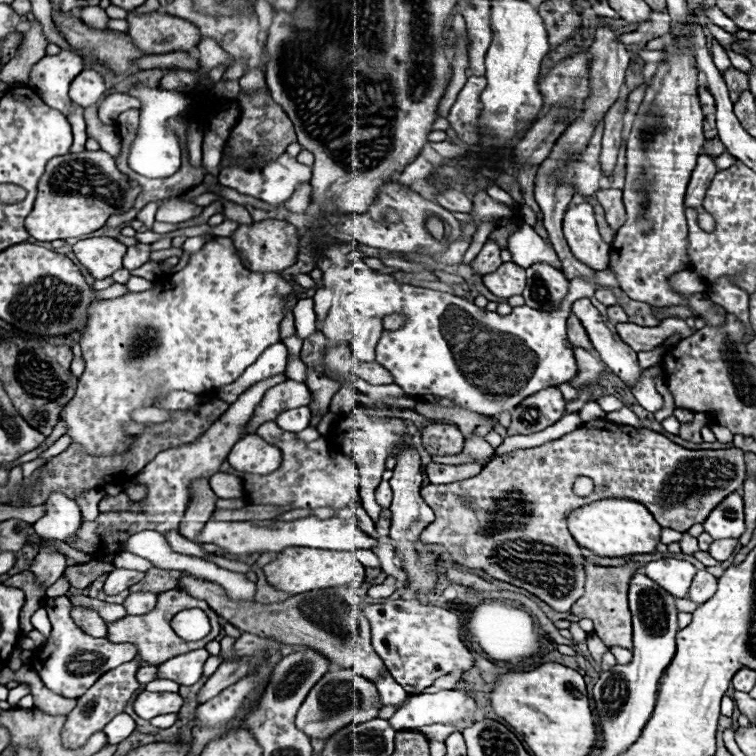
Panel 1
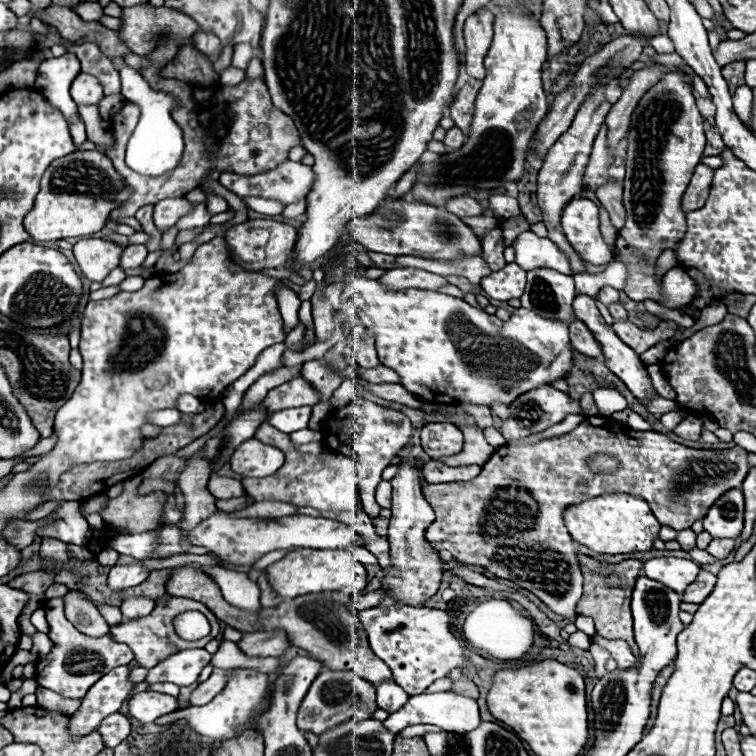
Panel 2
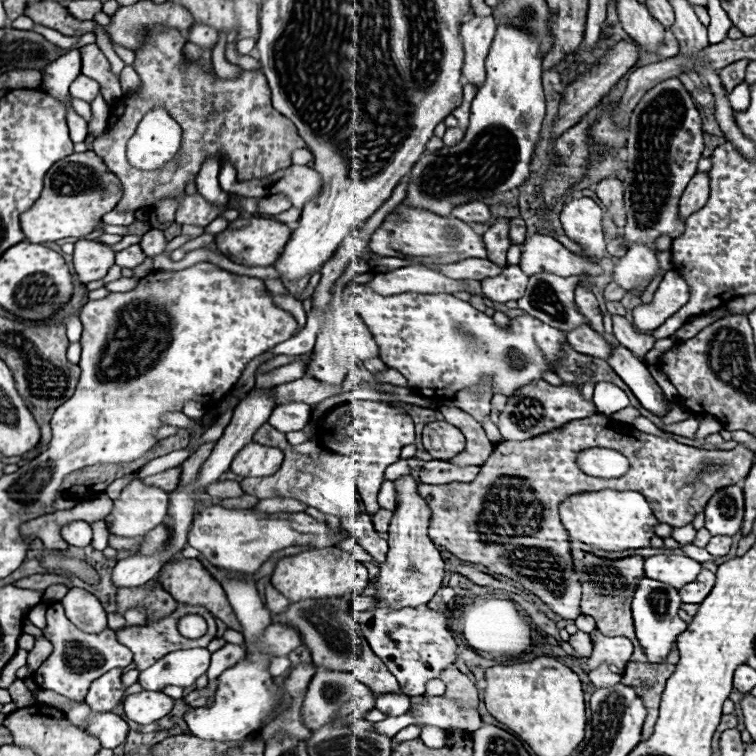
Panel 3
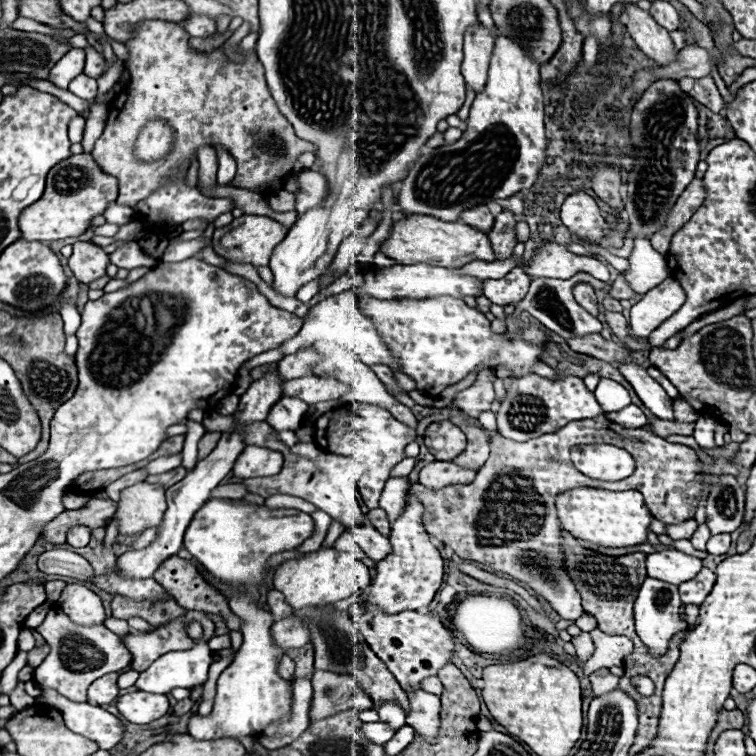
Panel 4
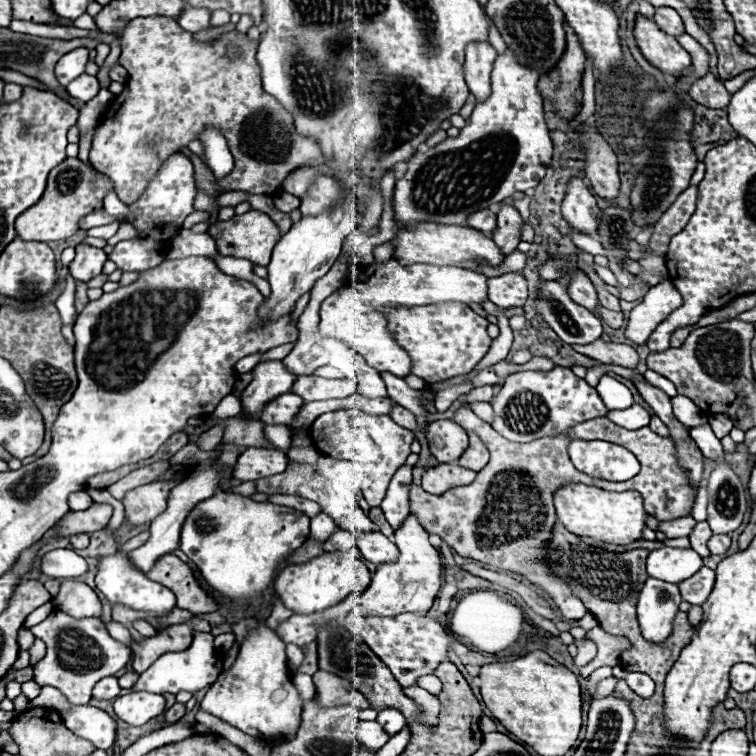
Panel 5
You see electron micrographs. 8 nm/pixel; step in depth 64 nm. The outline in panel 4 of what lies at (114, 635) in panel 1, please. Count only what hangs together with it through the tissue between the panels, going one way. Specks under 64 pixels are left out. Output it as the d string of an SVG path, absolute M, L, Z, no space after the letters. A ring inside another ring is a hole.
M188 612L186 616L176 618L160 628L154 628L148 634L128 634L124 638L124 644L132 652L132 670L144 672L162 654L192 648L194 640L186 634L186 624L192 620L202 624L206 640L214 636L214 624L206 618L204 612Z

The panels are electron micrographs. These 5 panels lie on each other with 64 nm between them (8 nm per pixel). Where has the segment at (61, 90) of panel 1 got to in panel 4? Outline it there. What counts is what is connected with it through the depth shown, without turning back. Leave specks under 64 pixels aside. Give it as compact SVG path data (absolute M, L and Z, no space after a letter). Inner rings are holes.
M72 48L56 66L50 70L50 82L58 88L68 88L68 84L84 70L86 52L82 48ZM76 116L72 122L70 122L70 128L68 128L68 136L70 136L70 142L80 142L82 140L82 132L84 132L84 118L82 116Z

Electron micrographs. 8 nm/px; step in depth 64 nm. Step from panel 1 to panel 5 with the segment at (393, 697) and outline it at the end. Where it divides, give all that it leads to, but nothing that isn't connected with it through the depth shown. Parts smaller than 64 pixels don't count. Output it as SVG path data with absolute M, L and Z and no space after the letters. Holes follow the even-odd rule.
M394 708L380 710L380 712L378 712L376 722L378 722L378 724L382 724L382 728L386 730L386 734L388 734L388 736L398 734L398 732L400 732L400 730L406 726L404 716L402 716L398 710L394 710Z

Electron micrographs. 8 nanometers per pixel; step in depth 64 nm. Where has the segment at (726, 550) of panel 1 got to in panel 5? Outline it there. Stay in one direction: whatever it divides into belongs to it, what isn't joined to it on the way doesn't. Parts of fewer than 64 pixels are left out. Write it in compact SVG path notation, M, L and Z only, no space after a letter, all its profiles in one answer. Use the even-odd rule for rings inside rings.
M714 534L708 540L708 548L712 554L724 554L730 548L730 536L728 534Z

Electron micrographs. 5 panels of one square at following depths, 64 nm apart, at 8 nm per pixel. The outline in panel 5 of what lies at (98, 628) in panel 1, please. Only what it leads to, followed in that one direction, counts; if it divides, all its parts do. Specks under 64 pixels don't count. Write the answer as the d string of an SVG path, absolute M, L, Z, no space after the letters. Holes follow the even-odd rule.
M64 580L60 586L58 596L52 600L54 606L74 618L98 618L102 604L96 596L96 592L84 584L84 582L76 582L76 580Z

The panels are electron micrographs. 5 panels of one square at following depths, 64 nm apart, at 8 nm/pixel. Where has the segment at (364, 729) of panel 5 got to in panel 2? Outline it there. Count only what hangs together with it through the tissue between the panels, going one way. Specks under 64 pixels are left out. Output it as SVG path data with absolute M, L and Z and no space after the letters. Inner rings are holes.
M424 692L424 694L418 694L418 696L410 696L404 710L390 714L382 724L392 734L398 734L400 730L414 726L414 724L432 724L432 726L440 726L446 732L466 734L468 730L474 730L476 726L480 726L480 712L478 712L476 700L472 700L472 698L466 698L466 696L460 696L460 694L454 694L454 692L436 692L436 694Z

